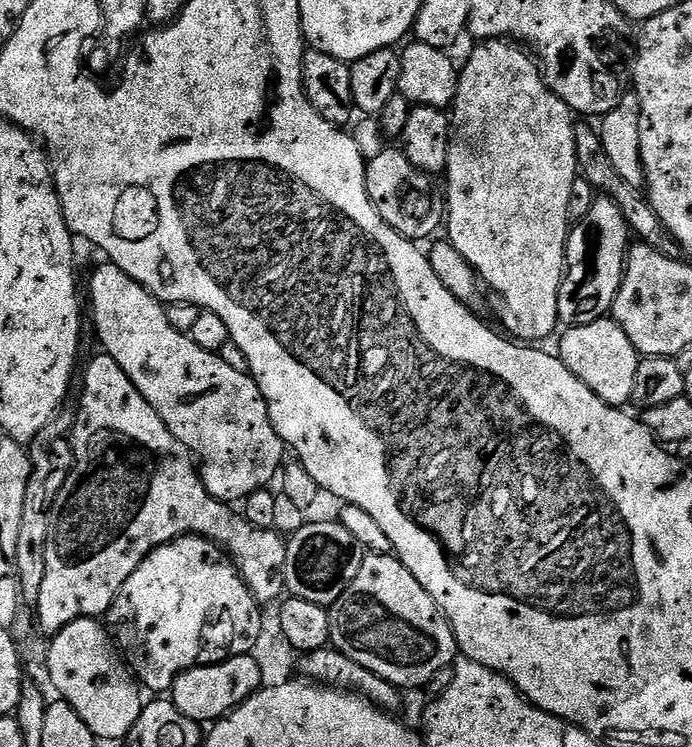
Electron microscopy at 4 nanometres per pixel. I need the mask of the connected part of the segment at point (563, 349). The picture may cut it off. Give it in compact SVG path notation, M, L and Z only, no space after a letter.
M605 318L590 322L586 326L568 328L565 333L565 336L560 340L560 349L558 349L558 355L562 363L581 382L586 386L590 386L590 390L594 395L602 398L602 402L606 402L609 408L623 409L625 407L624 403L627 405L634 394L634 382L638 378L638 366L642 359L636 347L630 342L630 338L626 338L626 330L622 330L622 326L618 326L615 320Z

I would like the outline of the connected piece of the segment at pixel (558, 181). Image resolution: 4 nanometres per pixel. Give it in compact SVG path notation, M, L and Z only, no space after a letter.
M486 40L475 45L472 57L459 69L458 90L456 91L456 103L450 112L450 131L448 133L448 188L446 184L446 239L448 243L470 262L470 266L480 277L485 285L488 284L496 291L500 299L501 320L509 328L517 341L520 342L544 342L548 335L560 324L558 314L558 294L564 277L564 255L568 245L568 233L570 221L568 207L570 206L570 190L574 190L574 182L578 178L576 166L576 124L571 108L562 102L548 89L544 80L543 71L534 59L531 51L525 50L519 43L507 40Z

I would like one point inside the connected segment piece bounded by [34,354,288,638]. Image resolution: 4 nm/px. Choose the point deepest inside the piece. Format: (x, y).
(132, 487)

